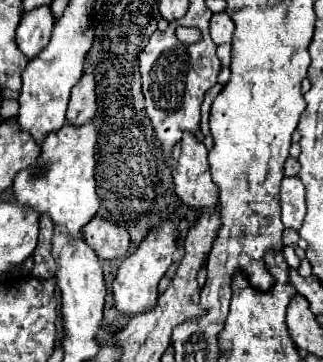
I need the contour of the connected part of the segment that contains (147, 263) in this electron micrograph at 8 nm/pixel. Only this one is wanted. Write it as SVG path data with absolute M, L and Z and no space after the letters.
M164 221L158 227L154 227L146 239L140 243L140 247L122 261L118 275L114 279L112 291L114 291L114 305L124 315L138 315L146 313L156 307L158 301L158 283L166 275L168 267L172 265L172 255L176 251L176 227L172 221Z

